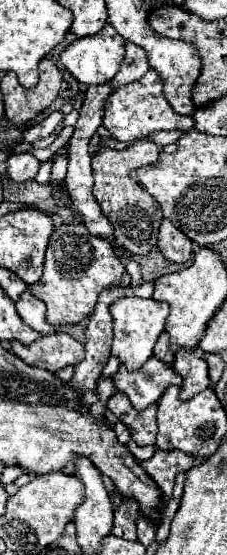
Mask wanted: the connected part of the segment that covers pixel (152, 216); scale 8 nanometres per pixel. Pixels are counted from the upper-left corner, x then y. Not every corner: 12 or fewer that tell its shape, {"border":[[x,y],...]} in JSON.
{"border":[[151,140],[99,146],[93,194],[131,254],[155,248],[161,208],[129,172],[159,158]]}

